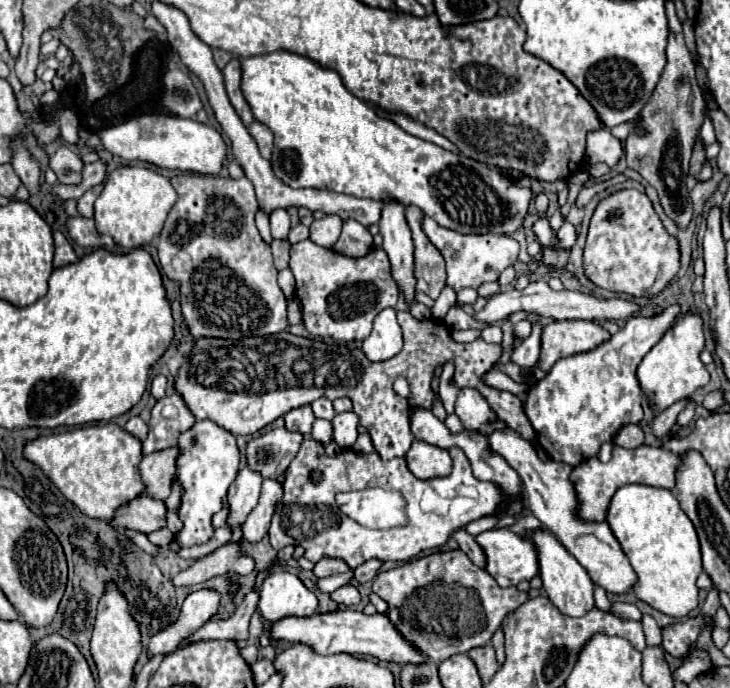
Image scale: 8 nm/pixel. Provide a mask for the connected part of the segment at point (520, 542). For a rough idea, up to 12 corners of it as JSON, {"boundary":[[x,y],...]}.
{"boundary":[[505,528],[477,534],[485,570],[503,588],[539,574],[529,538]]}

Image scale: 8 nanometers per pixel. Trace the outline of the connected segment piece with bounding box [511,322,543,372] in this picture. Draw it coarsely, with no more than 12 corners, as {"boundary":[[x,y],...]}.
{"boundary":[[533,322],[531,336],[513,350],[511,360],[537,370],[543,326]]}

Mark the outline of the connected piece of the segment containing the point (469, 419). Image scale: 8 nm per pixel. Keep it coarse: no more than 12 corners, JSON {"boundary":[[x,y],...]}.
{"boundary":[[475,388],[459,392],[455,414],[483,436],[507,428]]}

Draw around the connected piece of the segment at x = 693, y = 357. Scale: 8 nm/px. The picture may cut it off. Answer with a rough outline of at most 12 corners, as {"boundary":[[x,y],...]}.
{"boundary":[[699,314],[647,352],[637,378],[653,414],[709,382]]}

